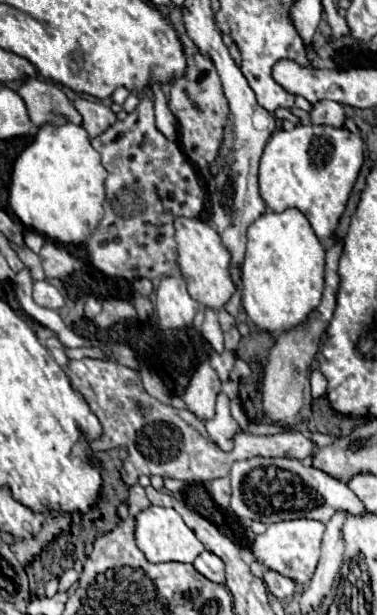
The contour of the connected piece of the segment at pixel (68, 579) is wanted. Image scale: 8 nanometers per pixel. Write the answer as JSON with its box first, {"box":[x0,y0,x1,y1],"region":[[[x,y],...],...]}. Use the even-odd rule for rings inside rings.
{"box":[59,569,79,592],"region":[[[74,569],[66,570],[59,578],[59,592],[66,592],[79,579],[79,573]]]}

